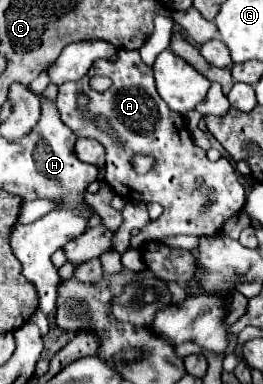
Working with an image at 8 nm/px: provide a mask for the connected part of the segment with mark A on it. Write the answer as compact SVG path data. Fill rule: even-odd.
M119 51L115 61L99 59L89 69L87 77L81 83L63 83L59 85L57 109L61 121L77 135L97 139L107 151L107 169L105 181L119 193L125 201L143 201L159 203L163 207L161 217L151 220L133 237L131 245L139 247L147 241L157 241L167 235L221 235L223 223L239 213L245 205L245 187L239 181L233 165L221 157L219 161L209 161L205 151L197 147L187 131L185 117L171 111L167 103L159 97L153 81L153 69L141 61L139 51ZM93 75L105 75L113 85L99 93L89 87ZM83 91L91 97L91 103L85 113L79 115L75 95ZM103 117L115 131L117 139L111 139L103 129L95 125L95 119ZM133 153L151 153L155 155L155 167L139 175L131 169L129 159ZM201 179L201 183L197 181Z

